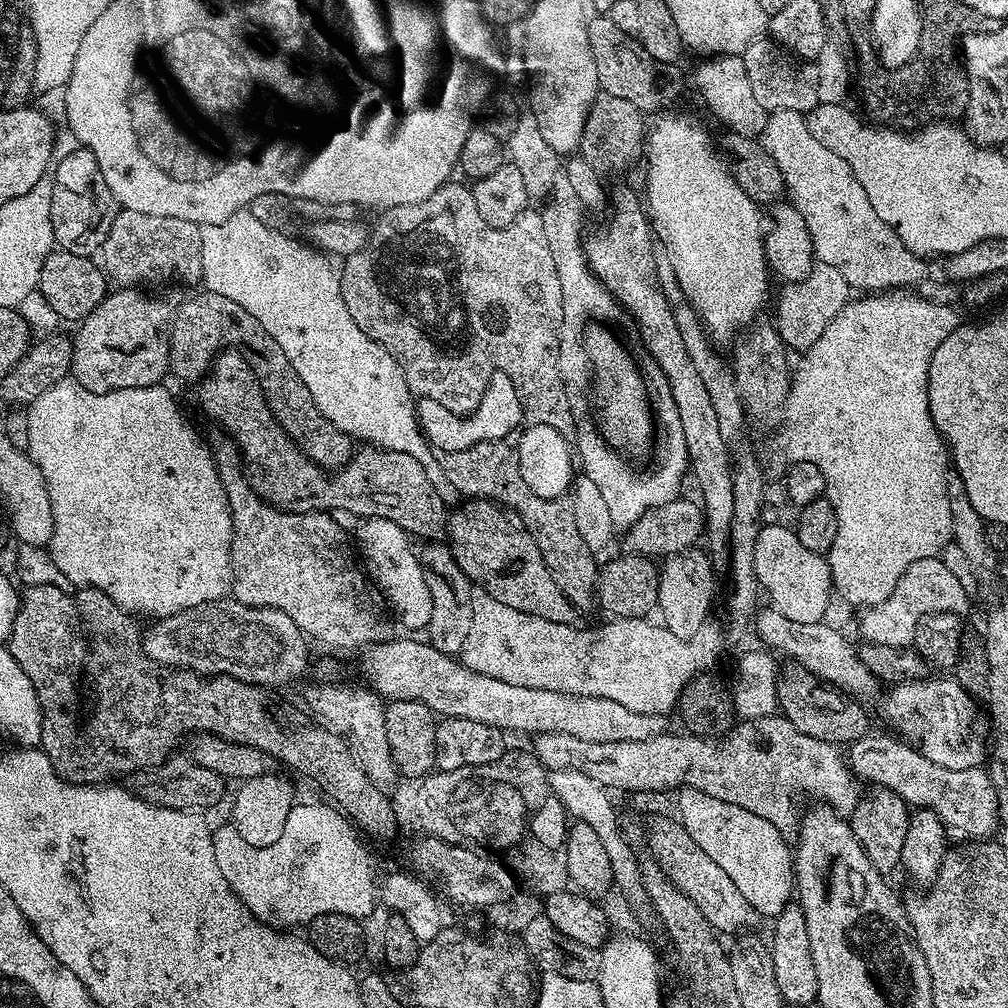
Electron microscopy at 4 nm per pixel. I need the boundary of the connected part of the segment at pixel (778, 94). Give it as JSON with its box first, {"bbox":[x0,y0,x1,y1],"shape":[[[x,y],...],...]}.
{"bbox":[743,38,820,114],"shape":[[[761,38],[750,42],[743,52],[746,75],[750,78],[750,86],[758,103],[768,113],[778,110],[794,110],[805,114],[812,111],[820,98],[820,70],[811,59],[793,56],[787,48],[771,38]]]}

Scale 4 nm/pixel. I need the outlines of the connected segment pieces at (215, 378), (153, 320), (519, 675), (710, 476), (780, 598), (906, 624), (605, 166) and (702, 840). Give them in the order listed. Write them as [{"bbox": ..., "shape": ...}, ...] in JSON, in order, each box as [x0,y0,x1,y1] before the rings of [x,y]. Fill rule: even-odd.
[{"bbox":[197,348,450,538],"shape":[[[228,348],[221,352],[197,387],[198,402],[205,414],[231,435],[229,437],[241,451],[242,467],[248,484],[260,495],[261,500],[265,500],[273,508],[281,508],[283,512],[335,510],[337,513],[353,512],[356,518],[390,518],[398,522],[398,526],[402,526],[402,530],[412,538],[440,538],[445,535],[450,519],[449,505],[444,503],[438,490],[434,490],[434,486],[426,478],[426,470],[422,470],[415,458],[410,458],[410,454],[398,454],[385,448],[364,446],[361,447],[364,448],[361,452],[360,449],[353,451],[352,459],[343,468],[335,469],[329,475],[293,442],[291,436],[285,434],[284,427],[275,420],[273,412],[269,409],[256,370],[252,367],[251,361],[246,359],[248,358],[237,349]]]},{"bbox":[71,286,174,392],"shape":[[[120,286],[115,290],[109,291],[107,298],[92,311],[89,316],[85,316],[79,321],[77,332],[72,336],[72,371],[71,379],[81,384],[86,390],[91,392],[113,392],[114,390],[122,390],[123,388],[145,388],[146,386],[154,386],[161,383],[169,375],[168,355],[172,349],[172,317],[174,315],[173,305],[168,305],[164,300],[155,300],[148,293],[148,290],[141,290],[136,286]]]},{"bbox":[458,594,724,717],"shape":[[[476,594],[472,597],[472,613],[474,619],[470,625],[470,634],[466,637],[464,648],[458,654],[463,664],[471,672],[486,674],[490,678],[498,678],[502,682],[510,682],[514,686],[530,686],[534,690],[558,690],[558,694],[574,694],[575,696],[593,696],[594,698],[606,698],[610,702],[618,702],[621,706],[626,706],[626,710],[634,710],[638,714],[658,714],[667,717],[668,711],[675,709],[680,702],[680,695],[685,684],[699,672],[713,671],[717,666],[716,662],[723,654],[724,648],[716,640],[704,640],[705,638],[693,638],[691,640],[680,640],[678,634],[670,634],[670,630],[659,623],[647,624],[647,619],[635,616],[629,620],[619,618],[609,619],[609,624],[601,626],[597,632],[579,632],[579,627],[570,624],[559,624],[558,622],[546,622],[546,618],[538,618],[534,614],[522,614],[522,610],[514,610],[511,606],[502,606],[498,598],[487,594]]]},{"bbox":[584,188,734,574],"shape":[[[616,188],[611,189],[610,192],[610,211],[612,210],[612,218],[609,224],[604,224],[601,228],[596,228],[587,233],[584,238],[584,253],[588,259],[588,264],[592,268],[592,272],[600,279],[600,283],[604,285],[608,290],[609,296],[612,297],[613,301],[617,305],[621,304],[630,315],[636,319],[636,328],[640,331],[640,336],[644,339],[644,348],[652,355],[652,360],[656,363],[655,367],[660,371],[666,379],[668,379],[668,392],[672,396],[674,406],[678,406],[678,419],[682,422],[682,434],[686,437],[686,449],[689,451],[689,462],[691,464],[690,476],[693,480],[696,479],[696,488],[700,491],[700,497],[698,497],[699,503],[702,505],[702,511],[704,514],[704,530],[702,533],[703,539],[708,539],[708,545],[706,545],[706,551],[712,561],[712,568],[717,574],[727,573],[728,570],[728,559],[730,558],[730,528],[734,522],[734,482],[732,481],[732,455],[728,453],[728,447],[726,442],[722,438],[722,430],[718,430],[718,414],[714,414],[714,402],[710,402],[710,394],[706,394],[706,382],[702,382],[702,378],[698,375],[698,370],[694,370],[694,362],[690,362],[690,354],[686,350],[686,345],[682,343],[682,334],[678,334],[678,322],[674,322],[674,314],[672,313],[672,307],[670,302],[664,296],[664,290],[662,287],[662,280],[656,277],[656,252],[652,249],[652,232],[654,236],[654,228],[650,223],[649,213],[646,211],[645,205],[642,203],[642,196],[635,192],[632,188]]]},{"bbox":[754,522,834,623],"shape":[[[779,522],[761,527],[754,548],[755,581],[768,594],[769,603],[784,617],[789,618],[792,622],[821,623],[827,617],[825,614],[830,606],[830,600],[834,598],[832,572],[829,570],[829,564],[825,557],[814,554],[813,551],[802,545],[802,542],[798,541],[795,529],[792,529],[789,525],[788,527],[784,525]]]},{"bbox":[859,556,970,647],"shape":[[[931,556],[914,562],[902,574],[898,586],[886,598],[886,602],[871,605],[859,613],[860,632],[869,644],[882,646],[909,647],[916,639],[916,627],[926,616],[933,616],[939,612],[955,612],[964,614],[968,608],[970,593],[964,589],[962,582],[946,570],[943,559]]]},{"bbox":[578,92,646,174],"shape":[[[600,92],[590,106],[578,154],[590,162],[601,174],[624,172],[631,164],[641,163],[646,152],[646,116],[634,102],[614,98],[614,94]]]},{"bbox":[676,787,794,918],"shape":[[[690,787],[679,789],[676,808],[680,825],[726,870],[726,875],[738,886],[738,894],[750,902],[753,913],[760,912],[767,918],[775,918],[794,900],[794,852],[789,841],[766,818],[734,806],[734,802],[722,802],[722,798],[710,798],[702,790]]]}]

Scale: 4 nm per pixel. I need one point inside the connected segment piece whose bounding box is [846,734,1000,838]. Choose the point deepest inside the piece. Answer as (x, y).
(964, 799)

